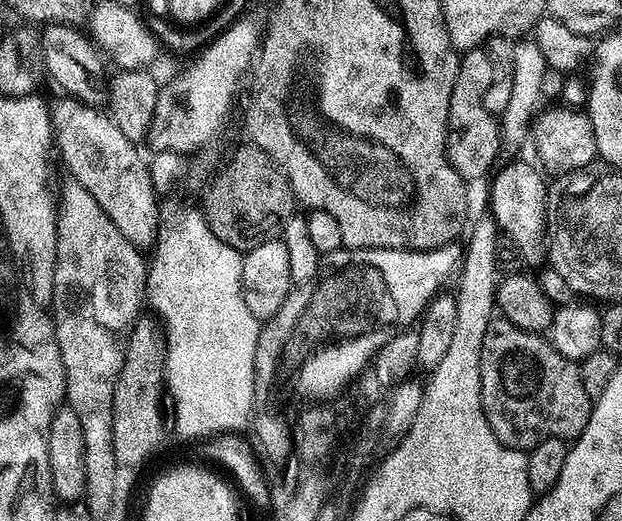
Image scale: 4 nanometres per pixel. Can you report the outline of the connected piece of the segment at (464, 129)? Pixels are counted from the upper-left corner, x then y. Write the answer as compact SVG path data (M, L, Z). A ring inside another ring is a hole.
M483 48L462 51L457 80L453 84L453 96L449 100L447 155L451 167L465 180L486 179L492 173L503 146L500 119L496 115L494 118L487 107L487 93L495 82L495 62L485 51Z

